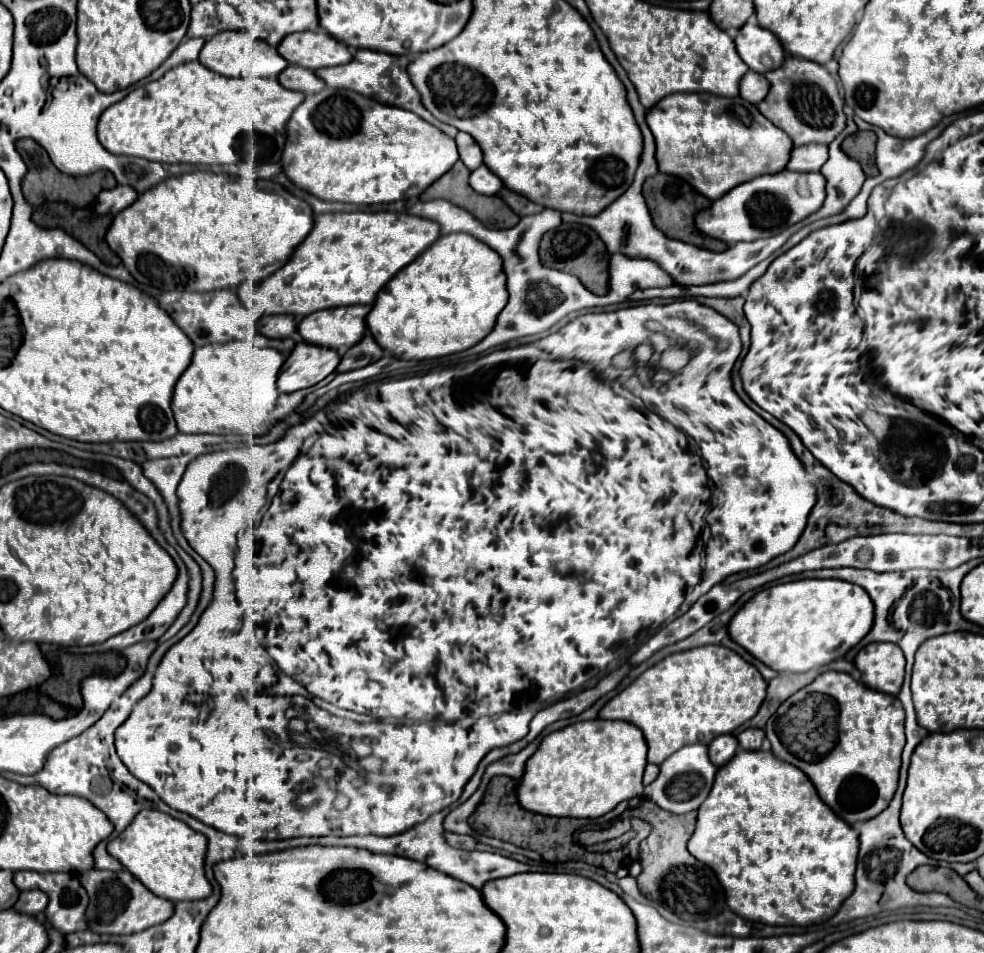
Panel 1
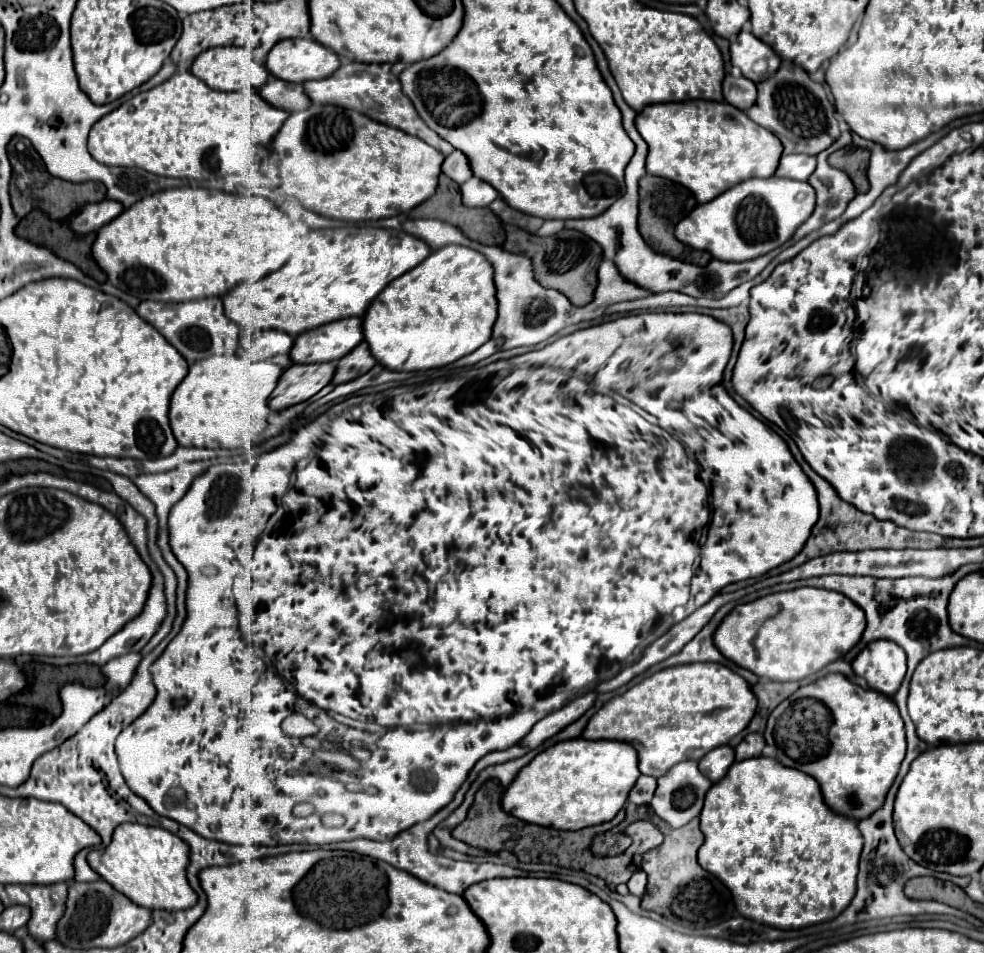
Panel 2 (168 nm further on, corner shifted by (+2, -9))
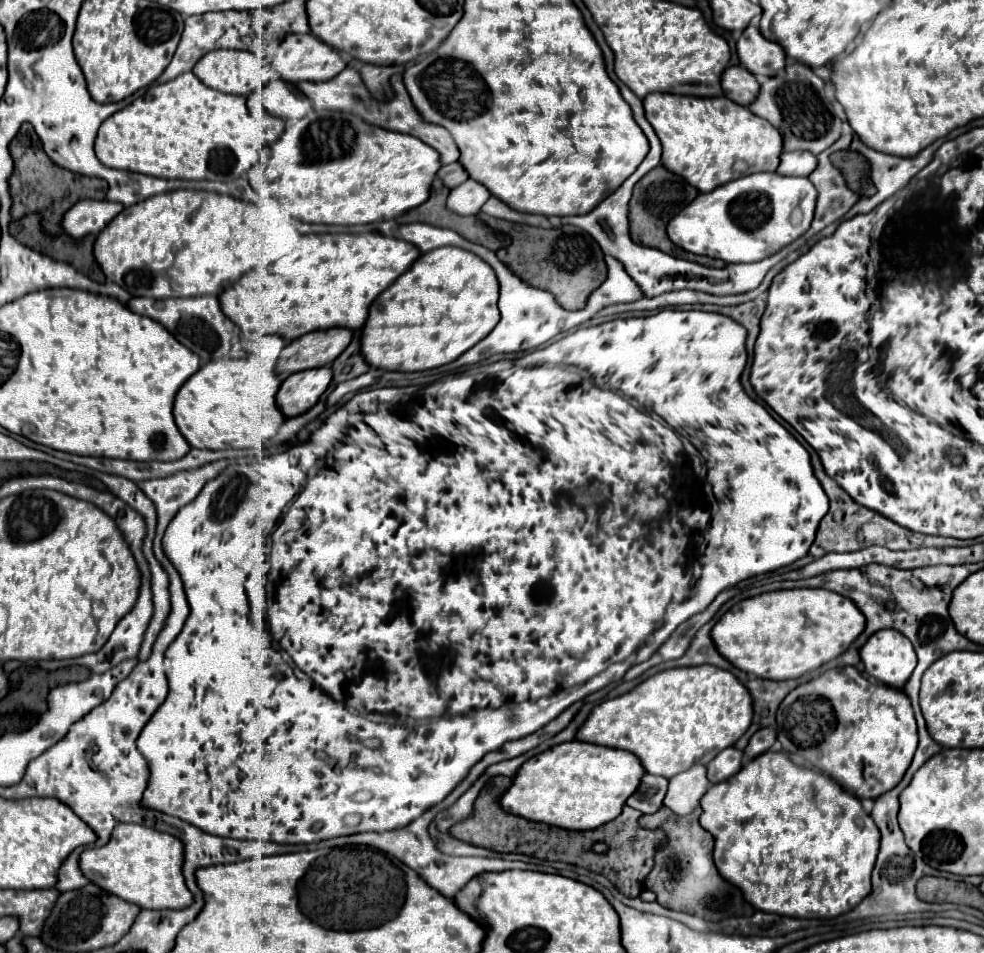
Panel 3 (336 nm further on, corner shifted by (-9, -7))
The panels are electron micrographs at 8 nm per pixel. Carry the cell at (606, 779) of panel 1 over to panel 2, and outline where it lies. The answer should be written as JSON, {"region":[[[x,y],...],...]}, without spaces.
{"region":[[[576,737],[548,747],[522,767],[502,795],[502,809],[526,823],[578,831],[614,819],[638,777],[638,753],[628,743]]]}

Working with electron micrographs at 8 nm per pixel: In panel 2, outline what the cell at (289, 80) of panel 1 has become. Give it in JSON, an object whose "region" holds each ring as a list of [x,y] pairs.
{"region":[[[270,77],[270,81],[260,89],[262,99],[266,99],[272,107],[294,113],[304,111],[310,105],[308,95],[302,91],[302,85],[288,83],[276,77]]]}

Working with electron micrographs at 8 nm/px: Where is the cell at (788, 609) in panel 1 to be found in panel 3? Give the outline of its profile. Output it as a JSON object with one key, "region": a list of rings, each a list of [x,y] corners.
{"region":[[[789,589],[789,591],[771,591],[751,599],[745,599],[733,605],[713,627],[711,637],[717,645],[717,651],[723,653],[727,661],[761,679],[797,679],[811,669],[821,667],[823,663],[845,653],[851,643],[863,633],[865,615],[853,605],[853,601],[833,593],[829,589]]]}

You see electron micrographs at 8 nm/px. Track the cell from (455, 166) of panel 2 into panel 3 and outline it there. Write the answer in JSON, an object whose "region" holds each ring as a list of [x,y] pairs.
{"region":[[[459,161],[449,163],[449,165],[443,165],[437,175],[443,179],[443,183],[449,189],[453,189],[453,187],[457,187],[457,185],[461,185],[461,183],[465,183],[469,179],[469,175],[465,173],[465,167]]]}

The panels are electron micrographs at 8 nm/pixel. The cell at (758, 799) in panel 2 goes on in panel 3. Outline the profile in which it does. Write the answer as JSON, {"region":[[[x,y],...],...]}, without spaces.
{"region":[[[767,751],[761,757],[743,765],[743,769],[737,775],[733,775],[729,781],[711,785],[711,789],[701,799],[701,809],[703,809],[703,815],[699,817],[699,821],[715,837],[713,861],[715,861],[721,877],[725,877],[729,883],[737,885],[743,891],[745,899],[755,909],[761,909],[765,913],[795,917],[795,919],[833,919],[833,917],[839,917],[839,915],[851,911],[853,907],[857,907],[859,901],[871,891],[871,871],[873,871],[873,863],[875,863],[875,857],[879,851],[879,829],[873,823],[871,815],[863,811],[861,801],[857,797],[853,797],[828,776],[812,768],[791,763],[783,752]]]}

